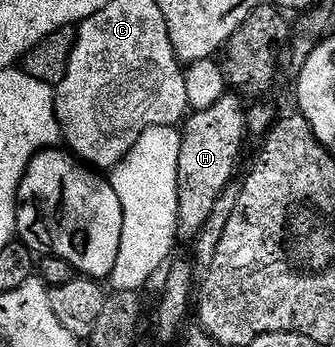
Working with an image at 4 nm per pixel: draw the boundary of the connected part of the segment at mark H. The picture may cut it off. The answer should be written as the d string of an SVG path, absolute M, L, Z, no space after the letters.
M234 92L223 95L213 108L196 110L182 123L181 156L177 160L177 234L180 239L194 239L209 220L213 204L236 177L235 165L247 133L247 110L244 99Z

